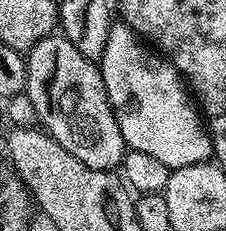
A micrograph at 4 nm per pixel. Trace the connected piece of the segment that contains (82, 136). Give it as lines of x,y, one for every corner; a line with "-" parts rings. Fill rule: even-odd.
62,35
41,39
41,43
34,45
25,56
25,92
33,103
38,124
57,139
69,155
81,159
85,167
118,170
123,163
125,146
98,64
81,55
81,51
77,51
77,47
73,47
73,43

